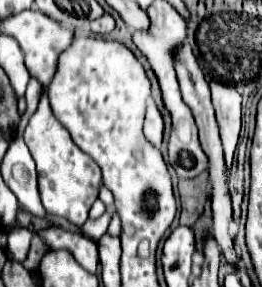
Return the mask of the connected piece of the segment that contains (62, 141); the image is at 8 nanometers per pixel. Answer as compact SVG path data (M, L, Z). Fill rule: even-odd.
M47 93L41 95L37 111L31 115L25 127L25 143L37 163L39 173L39 195L45 211L57 217L65 217L75 225L83 225L91 205L97 199L97 191L101 185L99 165L87 157L71 139L67 129L51 115L51 107L47 105Z

